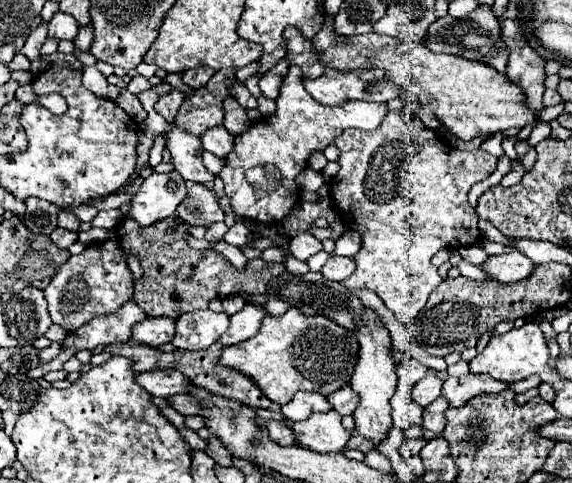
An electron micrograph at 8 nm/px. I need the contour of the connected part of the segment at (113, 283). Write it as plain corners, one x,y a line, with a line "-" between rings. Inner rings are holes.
104,240
96,246
86,248
78,256
70,256
68,262
60,266
52,282
44,288
50,318
54,324
60,324
66,332
80,328
94,316
112,314
132,298
132,292
134,292
132,272
116,240
-
92,252
98,252
100,258
94,258

